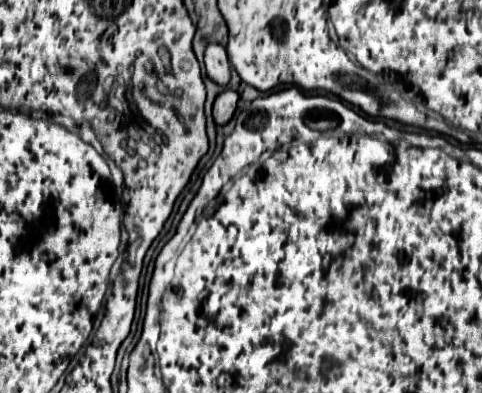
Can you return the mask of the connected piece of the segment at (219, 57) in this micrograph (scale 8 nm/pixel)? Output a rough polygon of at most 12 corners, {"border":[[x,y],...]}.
{"border":[[210,42],[204,64],[210,80],[230,82],[230,62],[224,46]]}

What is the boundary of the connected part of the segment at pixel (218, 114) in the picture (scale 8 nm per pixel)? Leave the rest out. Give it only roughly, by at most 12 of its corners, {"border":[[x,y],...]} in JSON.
{"border":[[236,90],[214,100],[214,122],[226,124],[238,104]]}

